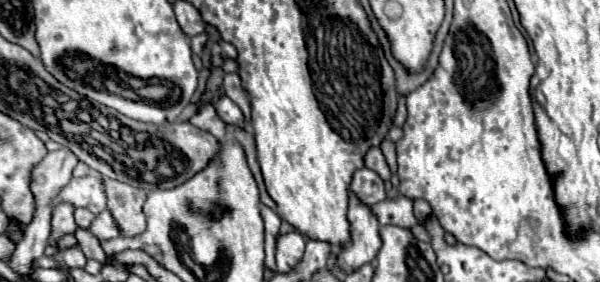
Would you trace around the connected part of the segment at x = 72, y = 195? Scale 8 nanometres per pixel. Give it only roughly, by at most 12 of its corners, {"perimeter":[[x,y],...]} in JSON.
{"perimeter":[[74,177],[54,203],[92,213],[106,209],[102,177]]}

